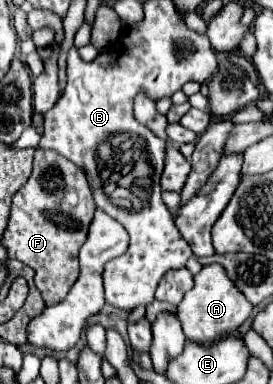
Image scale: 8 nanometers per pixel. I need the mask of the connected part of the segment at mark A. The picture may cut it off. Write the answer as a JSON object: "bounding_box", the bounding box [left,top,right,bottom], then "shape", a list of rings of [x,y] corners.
{"bounding_box":[177,264,253,344],"shape":[[[209,264],[203,266],[201,272],[195,276],[195,286],[185,292],[181,304],[177,306],[177,318],[181,320],[187,340],[203,344],[219,340],[221,336],[237,330],[251,316],[251,310],[253,306],[241,294],[241,290],[227,278],[225,268],[221,268],[221,264]]]}

